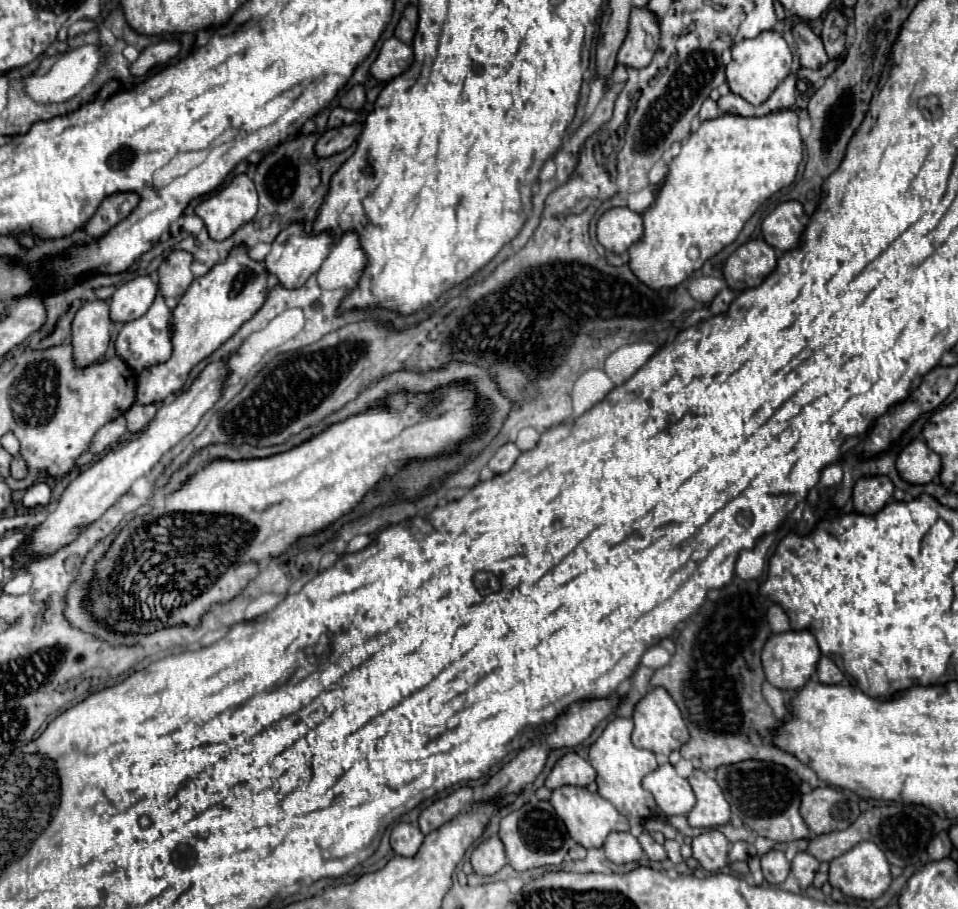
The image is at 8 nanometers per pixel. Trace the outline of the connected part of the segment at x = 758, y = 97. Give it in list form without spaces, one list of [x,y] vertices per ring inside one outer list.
[[[764,31],[754,39],[744,39],[732,47],[732,61],[726,65],[726,79],[730,91],[752,105],[764,103],[770,93],[788,77],[792,65],[792,51],[778,31]]]

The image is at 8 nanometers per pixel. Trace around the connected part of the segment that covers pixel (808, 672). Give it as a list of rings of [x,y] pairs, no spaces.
[[[786,631],[786,633],[770,635],[762,649],[762,665],[764,665],[766,679],[780,689],[804,687],[804,683],[816,671],[818,659],[820,659],[820,649],[810,631]]]

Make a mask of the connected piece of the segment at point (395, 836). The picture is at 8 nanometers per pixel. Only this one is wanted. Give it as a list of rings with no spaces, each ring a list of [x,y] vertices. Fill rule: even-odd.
[[[398,823],[392,829],[390,835],[390,845],[394,849],[396,855],[404,855],[404,857],[414,857],[414,853],[420,849],[424,841],[424,833],[418,829],[418,825],[412,823]]]

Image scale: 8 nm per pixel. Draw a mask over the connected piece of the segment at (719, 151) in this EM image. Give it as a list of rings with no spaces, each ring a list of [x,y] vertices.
[[[792,109],[774,111],[764,117],[738,117],[722,113],[716,119],[704,121],[682,141],[682,149],[678,157],[670,161],[652,207],[642,213],[644,233],[628,249],[632,273],[656,291],[662,287],[672,289],[684,283],[710,257],[714,257],[738,237],[744,223],[752,217],[758,205],[794,181],[802,155],[804,149],[802,137],[798,133],[798,115]]]

